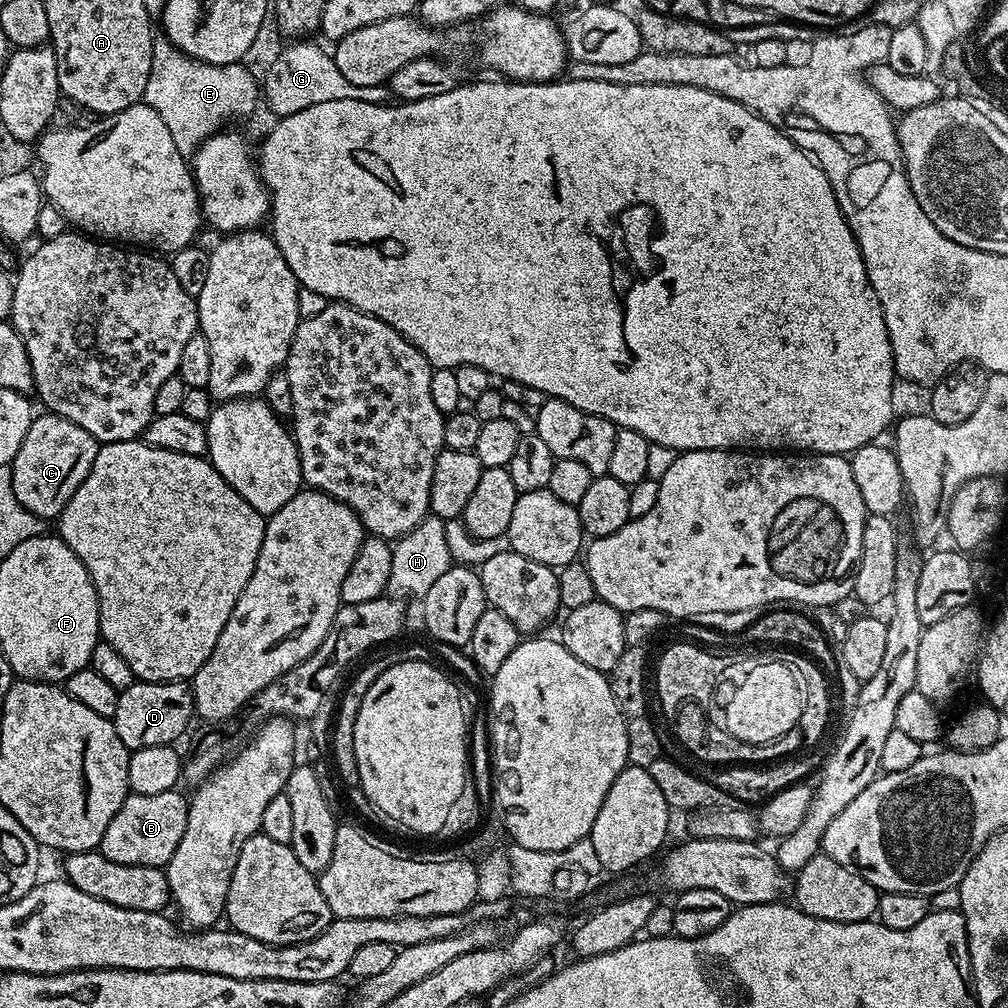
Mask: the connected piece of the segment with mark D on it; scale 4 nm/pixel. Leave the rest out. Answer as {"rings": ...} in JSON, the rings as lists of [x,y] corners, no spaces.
{"rings":[[[184,682],[131,684],[125,692],[120,693],[118,710],[114,710],[110,719],[118,738],[122,738],[130,750],[163,744],[175,745],[176,739],[187,730],[188,723],[194,720],[191,687]]]}

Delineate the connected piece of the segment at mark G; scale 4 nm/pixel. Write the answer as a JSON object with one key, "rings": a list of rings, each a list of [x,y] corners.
{"rings":[[[296,40],[288,44],[271,64],[264,80],[262,78],[262,96],[275,117],[289,116],[321,102],[356,100],[360,86],[354,86],[343,77],[329,51],[324,52],[310,40]]]}

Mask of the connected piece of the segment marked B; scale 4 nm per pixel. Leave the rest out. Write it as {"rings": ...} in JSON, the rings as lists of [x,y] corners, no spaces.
{"rings":[[[180,790],[163,792],[162,794],[130,794],[122,802],[118,814],[106,826],[106,834],[102,834],[102,842],[98,851],[110,862],[118,862],[122,866],[150,866],[151,868],[164,868],[174,858],[174,850],[178,850],[178,842],[182,842],[182,834],[186,830],[188,821],[189,801]]]}

